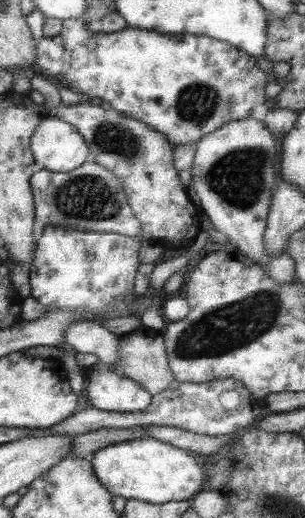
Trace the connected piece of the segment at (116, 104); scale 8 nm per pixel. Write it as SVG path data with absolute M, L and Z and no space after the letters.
M65 19L59 35L67 53L67 69L61 77L65 87L97 97L105 107L117 111L125 119L141 121L157 133L163 133L173 147L195 145L201 137L217 131L221 125L229 121L245 121L255 107L269 103L265 97L267 75L257 67L257 59L211 37L161 35L129 27L117 33L91 33L83 19Z

